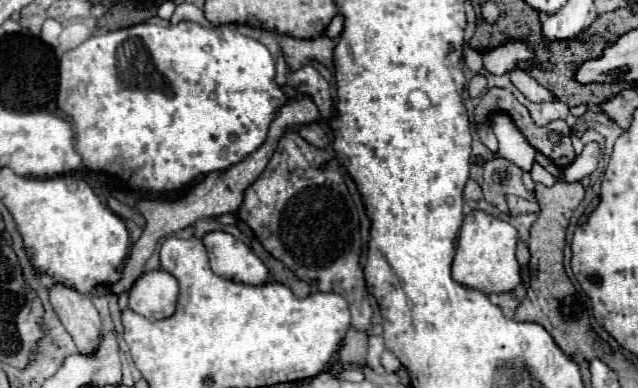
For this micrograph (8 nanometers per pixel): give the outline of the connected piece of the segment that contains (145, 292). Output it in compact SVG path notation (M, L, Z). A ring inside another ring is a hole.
M164 269L148 271L136 279L130 291L130 309L146 319L166 319L176 311L178 281Z

